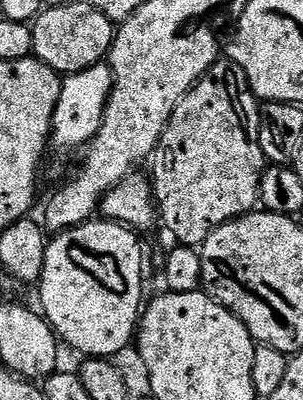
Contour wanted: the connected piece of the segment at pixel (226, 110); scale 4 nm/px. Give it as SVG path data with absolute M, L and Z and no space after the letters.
M219 59L214 66L187 91L172 111L164 127L158 146L154 149L154 177L152 192L160 221L182 247L198 247L204 239L224 223L255 212L260 198L262 174L268 168L266 156L262 154L258 131L260 128L260 102L250 89L244 71L236 62Z

